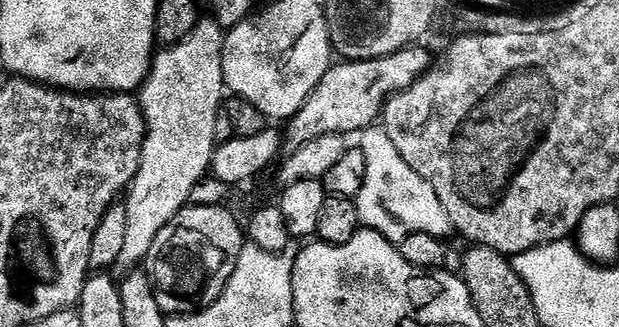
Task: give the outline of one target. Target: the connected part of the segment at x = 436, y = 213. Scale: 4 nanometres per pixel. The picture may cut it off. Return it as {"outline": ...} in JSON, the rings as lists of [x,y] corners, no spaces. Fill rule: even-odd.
{"outline":[[[369,128],[359,135],[358,141],[359,150],[366,156],[366,180],[362,180],[362,192],[354,200],[361,223],[396,244],[414,232],[447,239],[453,233],[452,222],[438,200],[438,192],[402,160],[388,133],[382,128]]]}

